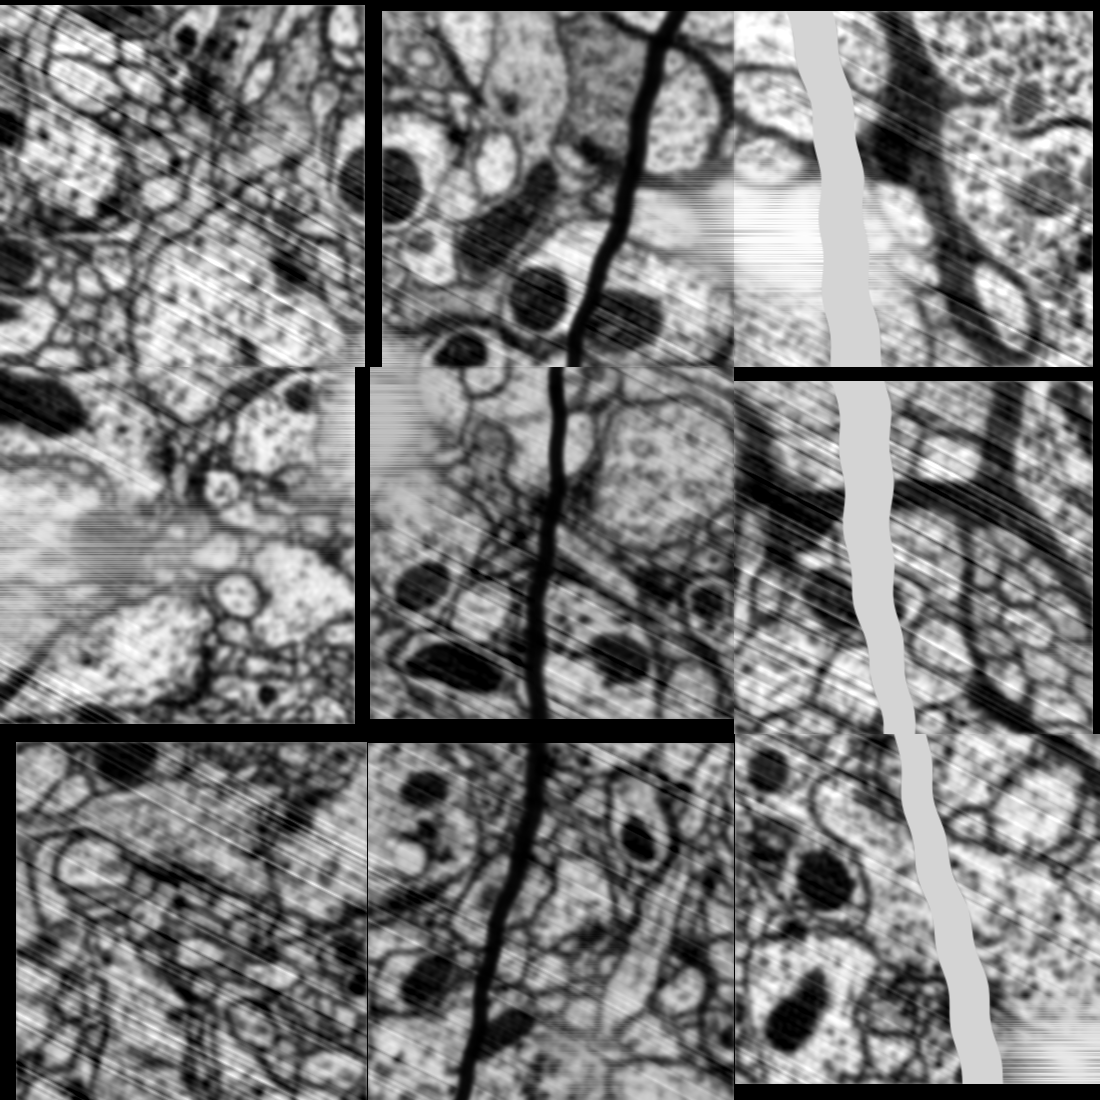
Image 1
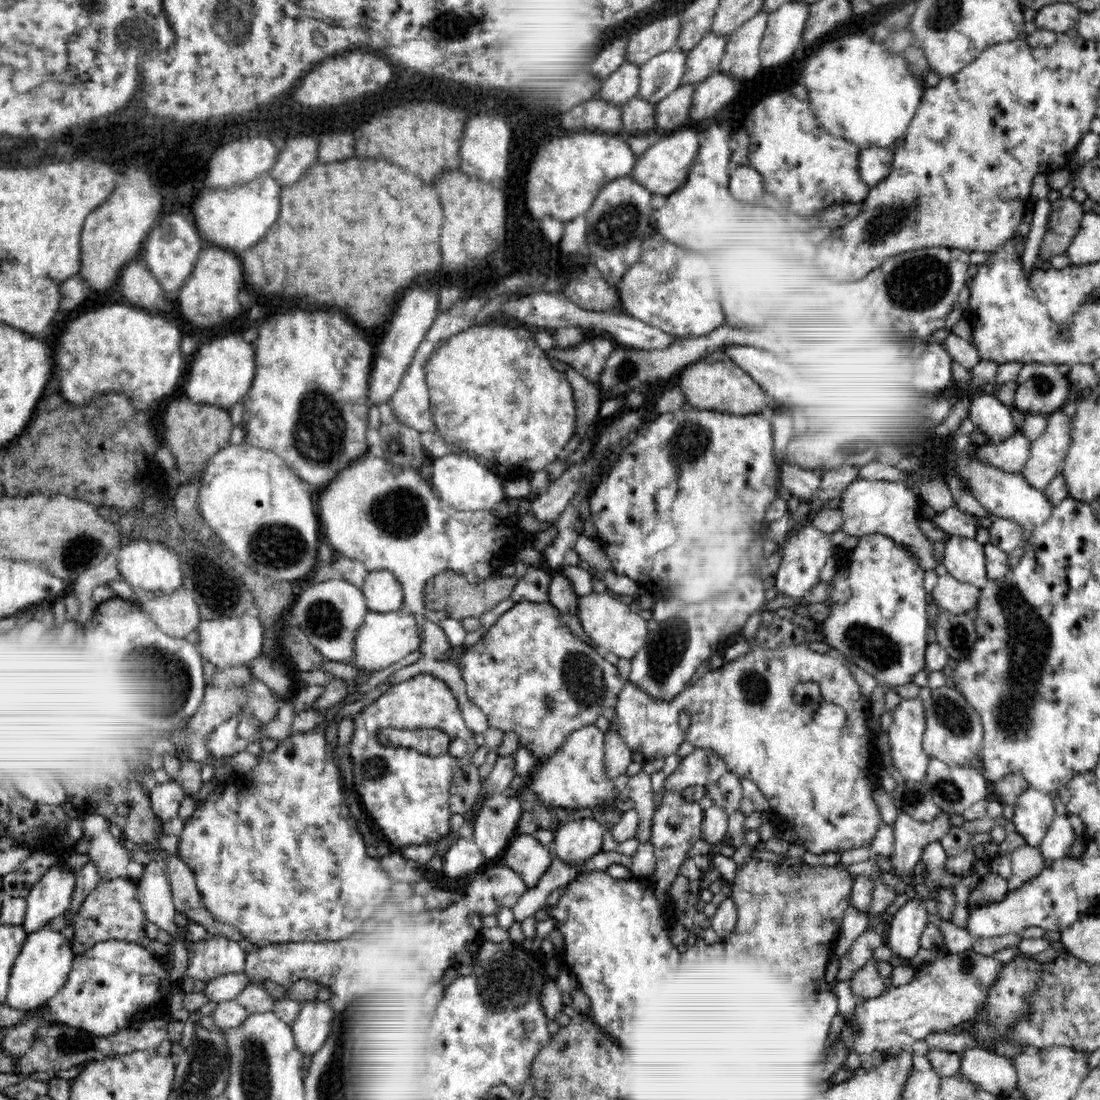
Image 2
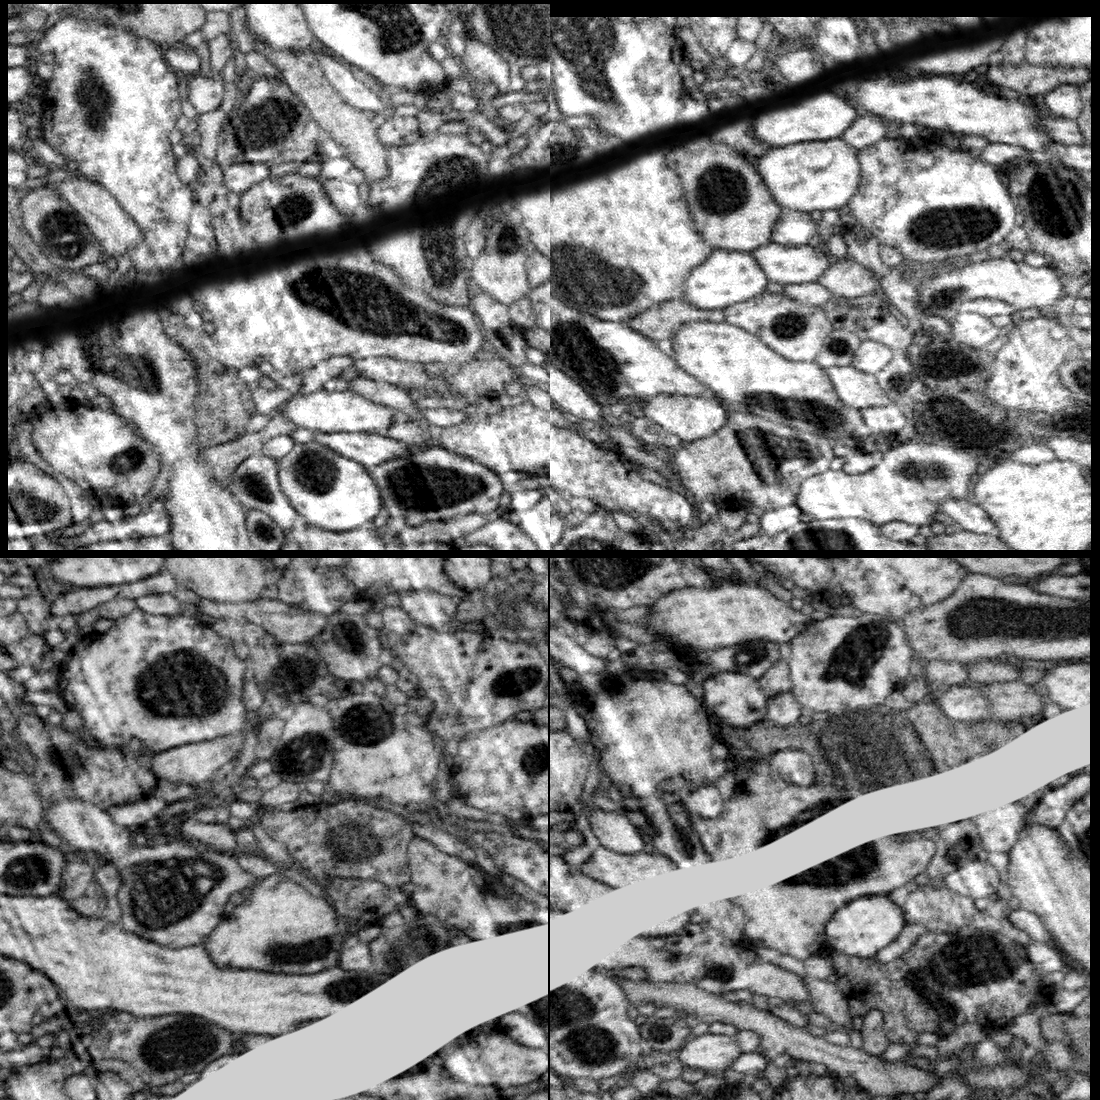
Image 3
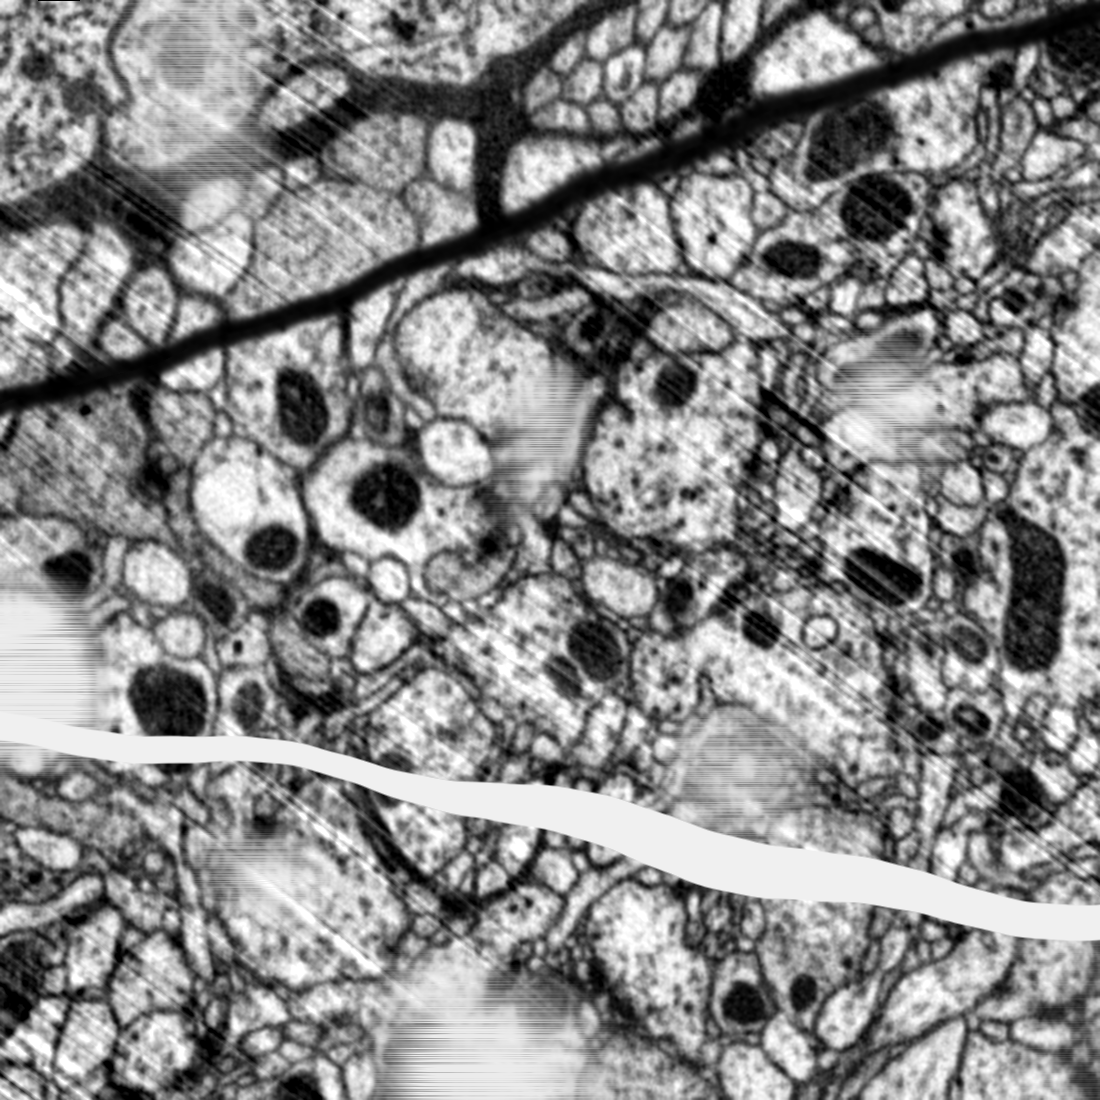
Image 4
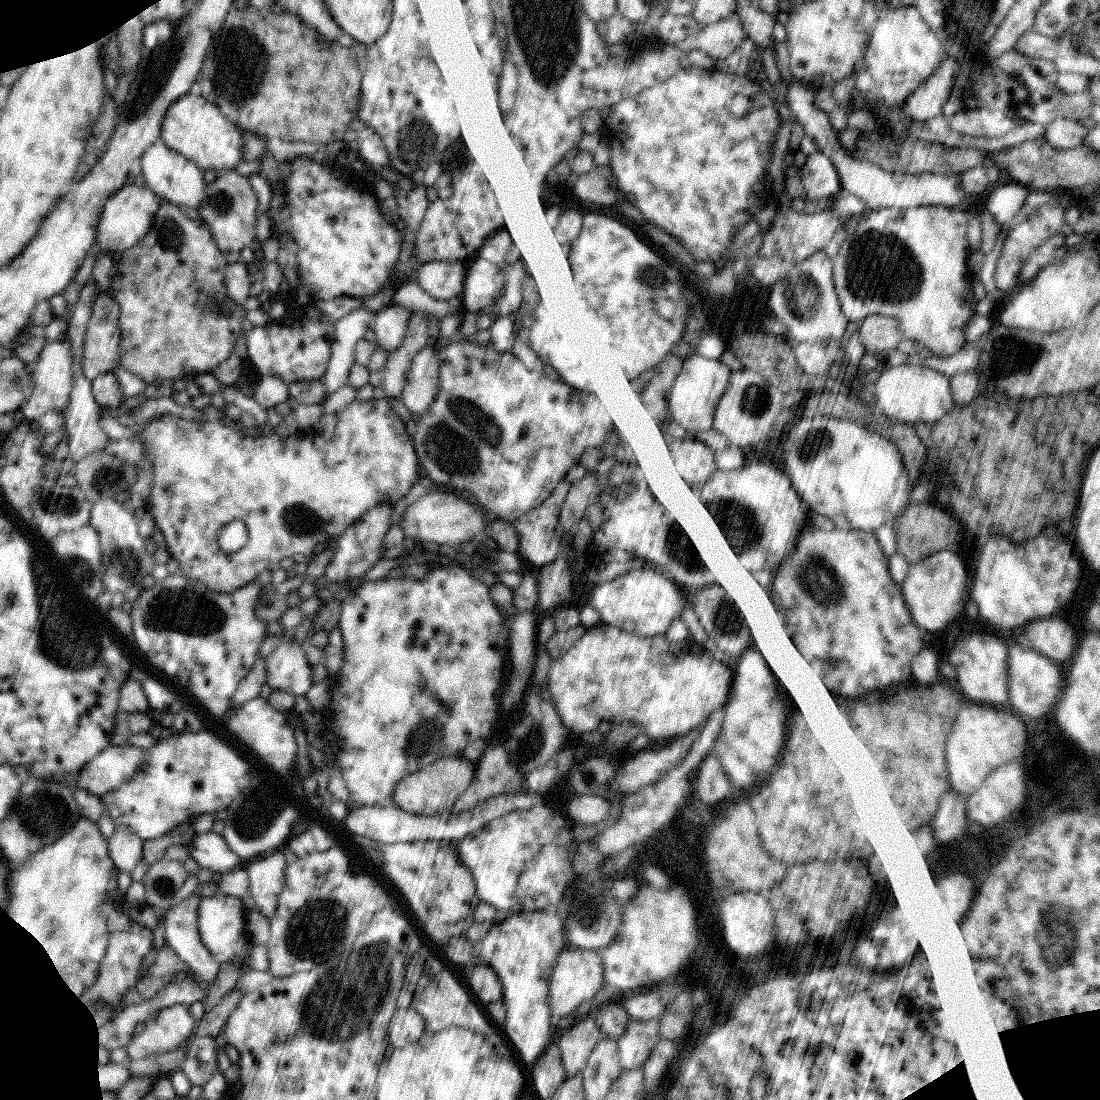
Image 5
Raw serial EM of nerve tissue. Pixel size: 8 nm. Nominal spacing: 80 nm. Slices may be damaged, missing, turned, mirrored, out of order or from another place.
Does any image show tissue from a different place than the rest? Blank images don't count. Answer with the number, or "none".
3

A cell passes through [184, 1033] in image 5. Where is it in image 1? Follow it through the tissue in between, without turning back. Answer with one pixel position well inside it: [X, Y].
[888, 1054]

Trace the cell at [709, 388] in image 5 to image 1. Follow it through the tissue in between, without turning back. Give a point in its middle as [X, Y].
[441, 393]

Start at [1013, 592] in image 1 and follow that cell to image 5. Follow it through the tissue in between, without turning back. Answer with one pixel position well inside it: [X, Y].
[638, 1041]

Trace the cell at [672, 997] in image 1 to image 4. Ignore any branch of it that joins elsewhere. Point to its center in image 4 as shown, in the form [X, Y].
[964, 331]

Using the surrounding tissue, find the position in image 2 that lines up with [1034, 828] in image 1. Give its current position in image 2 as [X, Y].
[888, 104]

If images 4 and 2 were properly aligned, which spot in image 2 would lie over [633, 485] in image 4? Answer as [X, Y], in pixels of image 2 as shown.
[638, 530]

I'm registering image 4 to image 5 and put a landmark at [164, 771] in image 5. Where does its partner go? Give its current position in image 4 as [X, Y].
[982, 411]

